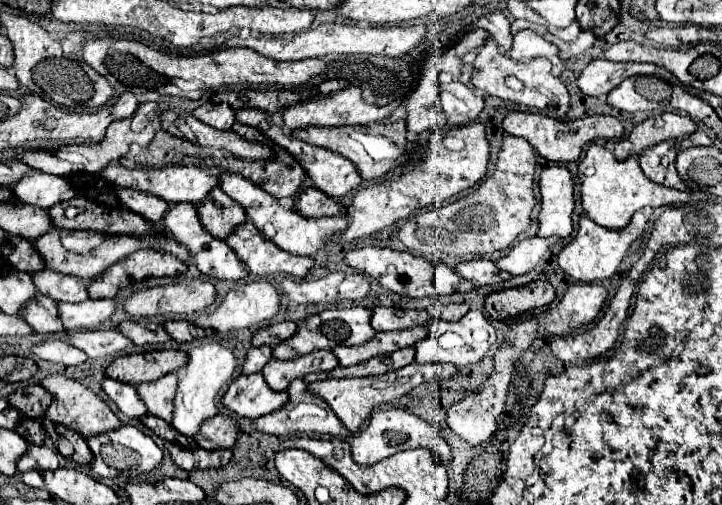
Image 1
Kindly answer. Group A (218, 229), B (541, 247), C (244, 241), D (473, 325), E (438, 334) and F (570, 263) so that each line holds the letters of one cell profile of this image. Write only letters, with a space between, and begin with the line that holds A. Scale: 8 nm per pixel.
A
B
C
D E
F

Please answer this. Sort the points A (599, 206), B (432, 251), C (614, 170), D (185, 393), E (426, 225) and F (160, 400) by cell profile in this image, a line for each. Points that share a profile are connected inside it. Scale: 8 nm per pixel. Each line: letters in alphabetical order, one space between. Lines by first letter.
A C
B E
D
F

